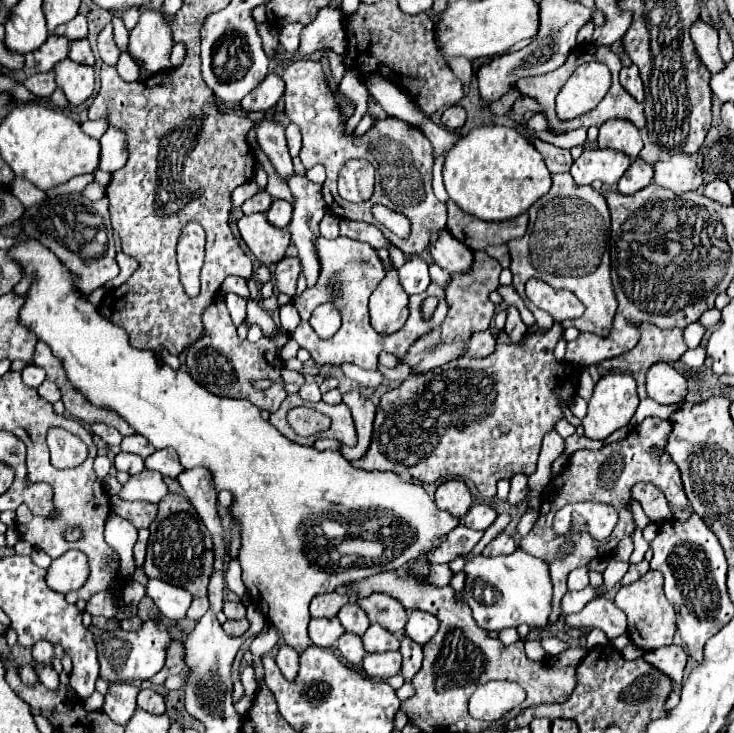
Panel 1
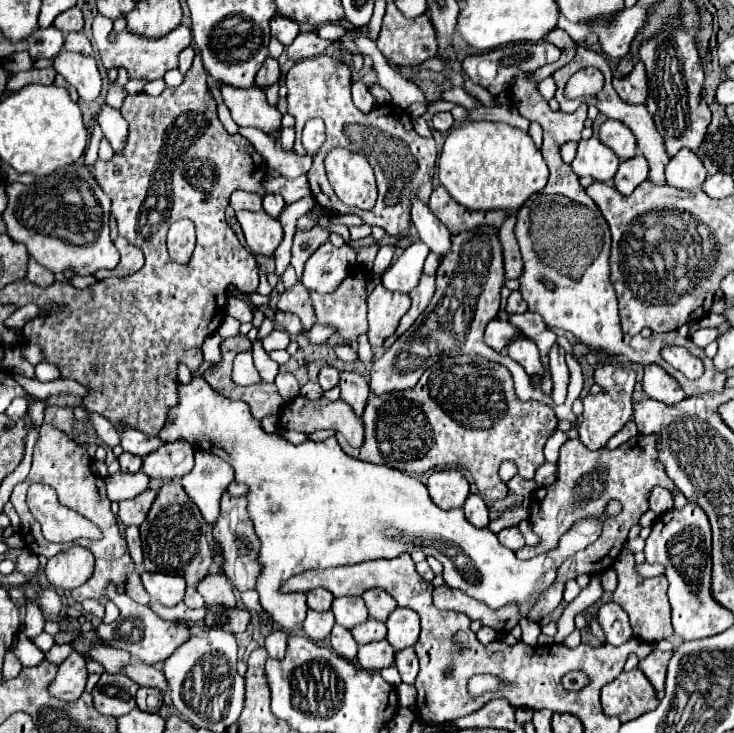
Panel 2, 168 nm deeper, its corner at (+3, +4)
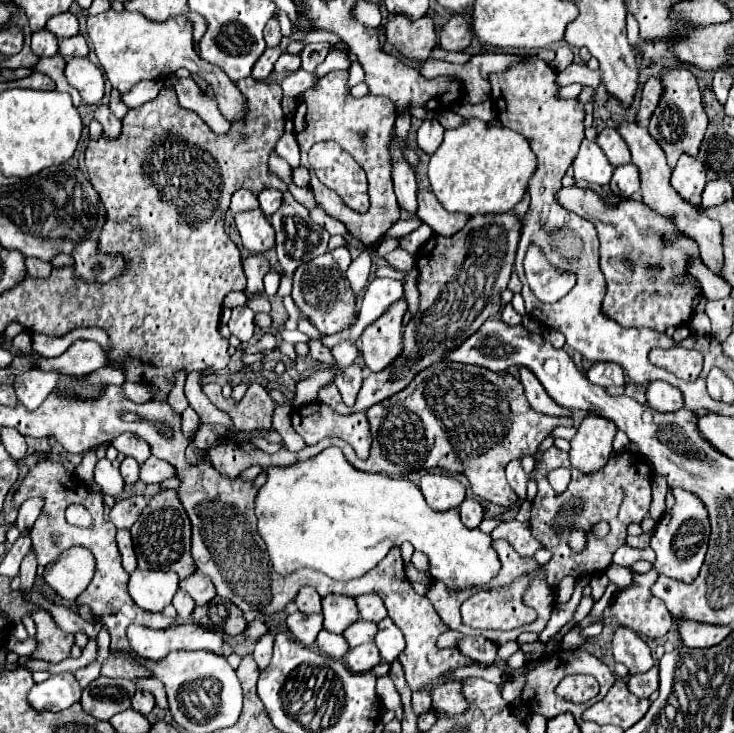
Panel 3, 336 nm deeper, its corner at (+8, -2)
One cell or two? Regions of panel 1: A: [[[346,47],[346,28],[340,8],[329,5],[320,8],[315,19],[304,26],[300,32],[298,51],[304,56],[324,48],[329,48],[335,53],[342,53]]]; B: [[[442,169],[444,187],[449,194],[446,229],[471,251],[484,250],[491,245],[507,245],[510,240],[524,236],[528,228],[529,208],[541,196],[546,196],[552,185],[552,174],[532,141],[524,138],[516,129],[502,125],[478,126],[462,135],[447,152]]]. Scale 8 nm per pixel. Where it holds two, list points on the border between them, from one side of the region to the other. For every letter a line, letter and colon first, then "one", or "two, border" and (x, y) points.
A: one
B: two, border (449, 199), (464, 211), (487, 221), (502, 221), (527, 213)

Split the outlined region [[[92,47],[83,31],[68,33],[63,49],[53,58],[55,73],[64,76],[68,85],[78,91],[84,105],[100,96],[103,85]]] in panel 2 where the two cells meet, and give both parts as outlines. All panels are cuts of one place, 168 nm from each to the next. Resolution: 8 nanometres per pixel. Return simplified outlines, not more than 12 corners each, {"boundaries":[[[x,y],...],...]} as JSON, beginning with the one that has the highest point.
{"boundaries":[[[83,31],[65,35],[63,51],[92,55]],[[61,50],[55,73],[86,104],[102,90],[102,76],[90,55]]]}

